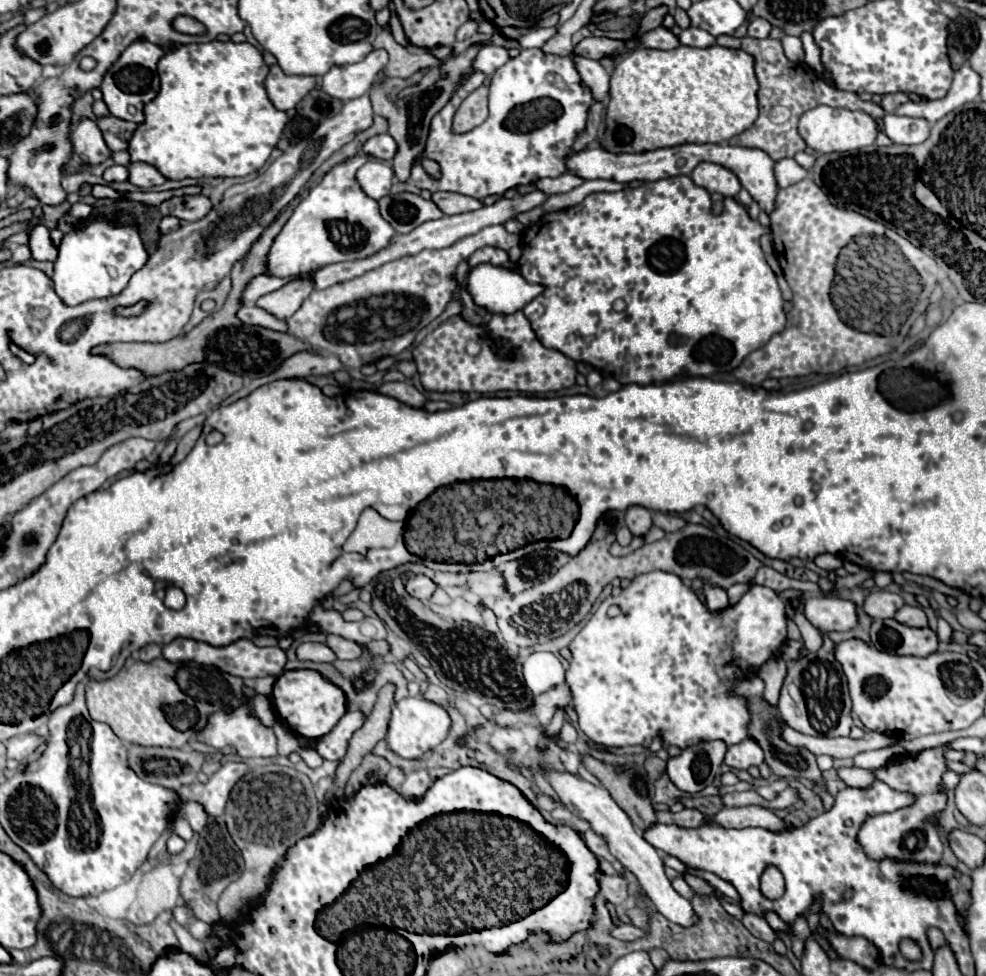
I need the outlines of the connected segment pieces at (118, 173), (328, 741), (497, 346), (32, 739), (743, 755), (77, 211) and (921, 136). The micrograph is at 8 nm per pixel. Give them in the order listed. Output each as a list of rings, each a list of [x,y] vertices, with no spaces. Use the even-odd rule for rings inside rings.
[[[112,166],[112,168],[106,168],[106,172],[104,172],[106,182],[122,182],[126,178],[128,178],[126,166]]]
[[[350,710],[334,728],[330,734],[322,736],[316,742],[316,752],[324,758],[324,760],[340,760],[346,754],[348,748],[348,740],[352,738],[352,734],[364,724],[364,714],[360,710]]]
[[[522,312],[492,316],[486,324],[472,326],[462,316],[454,316],[434,328],[416,348],[412,348],[420,382],[426,392],[558,392],[576,384],[576,362],[558,350],[540,344],[528,318]],[[470,340],[480,342],[478,356],[466,352]]]
[[[26,734],[26,736],[16,736],[12,740],[6,742],[8,746],[8,758],[14,758],[14,760],[24,760],[28,758],[42,742],[46,742],[44,736],[38,736],[38,734]]]
[[[746,738],[744,742],[730,746],[724,758],[724,764],[736,770],[748,770],[748,766],[760,766],[762,762],[764,762],[764,754],[752,738]]]
[[[81,202],[75,203],[72,205],[68,214],[79,221],[86,220],[91,214],[91,205]]]
[[[884,114],[882,118],[884,134],[894,144],[922,144],[930,134],[930,122],[924,122],[924,118],[904,118],[898,114]]]

